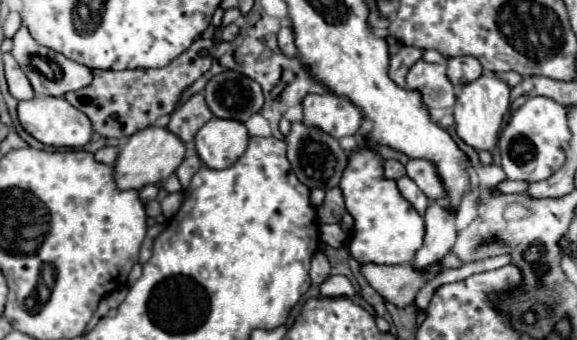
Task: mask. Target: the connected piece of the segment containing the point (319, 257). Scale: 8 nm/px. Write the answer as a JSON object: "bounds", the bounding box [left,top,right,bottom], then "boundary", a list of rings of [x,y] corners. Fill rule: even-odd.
{"bounds":[311,252,331,286],"boundary":[[[317,252],[311,260],[311,280],[313,280],[313,284],[319,286],[329,276],[329,272],[331,272],[331,264],[329,264],[327,256],[323,252]]]}

